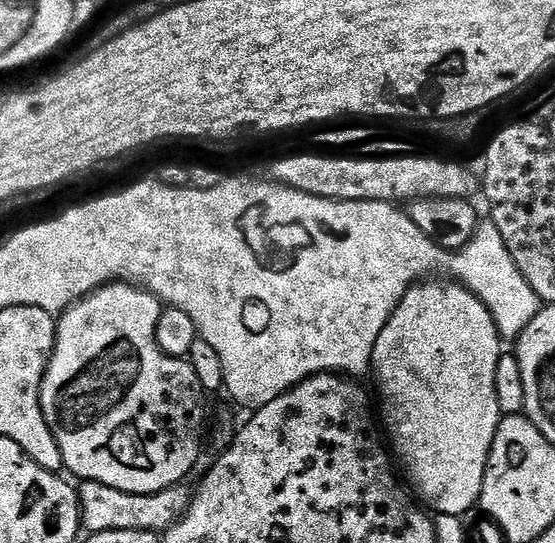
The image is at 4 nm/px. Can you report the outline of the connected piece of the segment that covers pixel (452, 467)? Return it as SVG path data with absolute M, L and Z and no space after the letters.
M419 281L414 284L413 287L408 289L408 293L404 293L404 297L400 301L400 305L396 309L396 313L392 313L392 317L388 321L388 325L384 325L384 333L380 333L380 337L376 337L376 349L372 349L372 361L370 362L370 371L372 376L374 375L374 383L378 386L378 395L382 398L382 423L386 426L386 435L390 438L389 446L392 448L394 446L393 454L396 456L398 454L398 459L402 462L402 467L406 470L406 475L410 478L410 483L414 486L413 494L423 499L427 503L425 506L429 508L431 512L437 513L438 515L457 515L459 517L465 516L465 511L470 511L473 507L477 508L479 506L480 500L482 498L482 486L484 485L484 477L486 476L486 466L490 460L490 450L494 444L494 438L498 432L498 427L501 425L504 418L502 410L500 409L500 401L496 401L496 365L500 361L500 357L504 354L504 340L501 335L498 334L496 325L494 324L494 318L492 313L488 313L488 309L484 306L479 299L466 287L462 286L460 283L455 283L453 281Z

